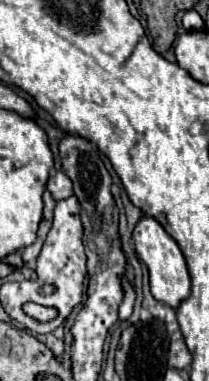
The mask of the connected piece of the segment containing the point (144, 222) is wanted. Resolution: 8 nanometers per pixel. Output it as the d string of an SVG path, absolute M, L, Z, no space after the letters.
M143 215L141 221L135 225L133 231L135 237L135 251L139 255L139 259L147 265L149 269L149 287L151 287L151 295L163 303L169 305L173 309L177 309L189 295L191 295L191 283L189 283L189 271L185 265L185 257L177 245L177 241L153 219Z

